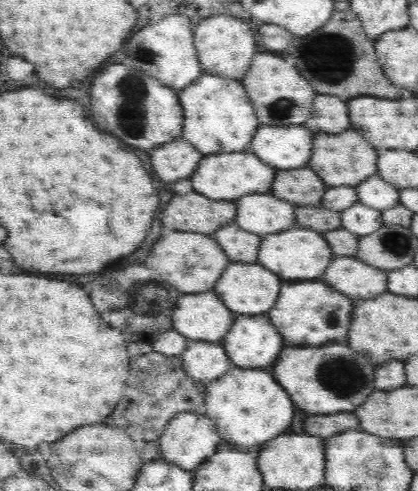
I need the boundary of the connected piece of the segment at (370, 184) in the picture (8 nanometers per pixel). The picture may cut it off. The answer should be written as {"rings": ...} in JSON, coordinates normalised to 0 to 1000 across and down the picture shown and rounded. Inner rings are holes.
{"rings":[[[911,358],[880,360],[852,377],[859,411],[902,428],[923,428],[957,413],[957,387]]]}

